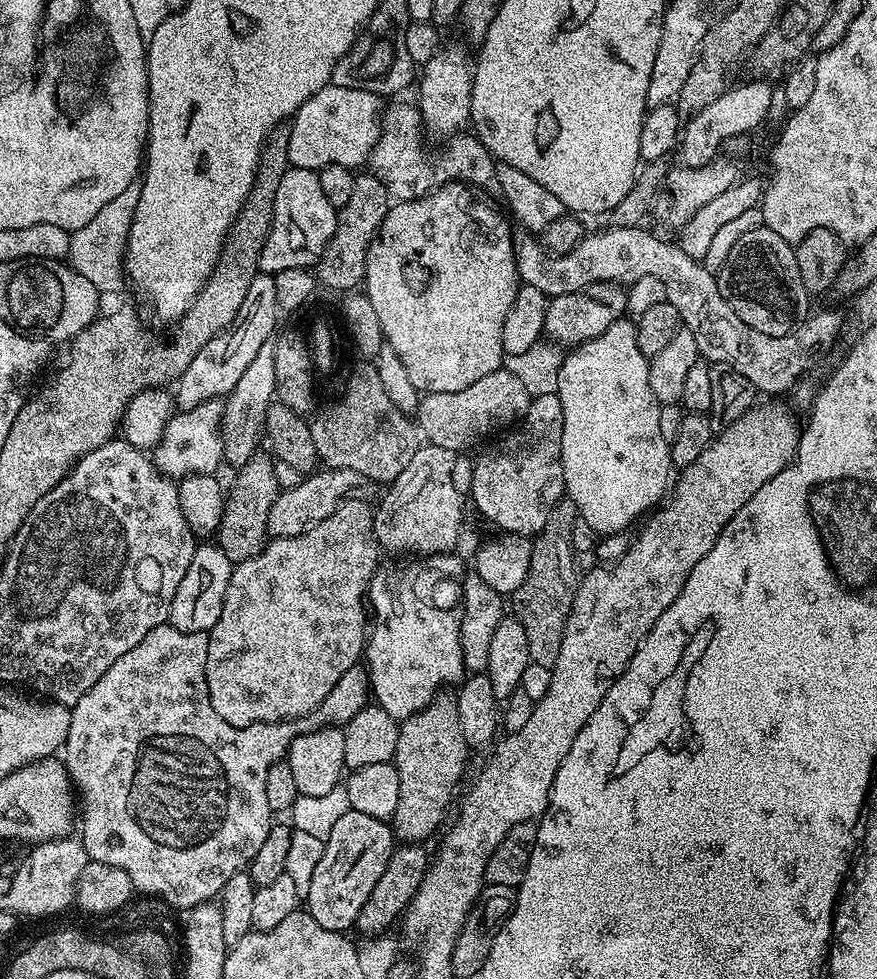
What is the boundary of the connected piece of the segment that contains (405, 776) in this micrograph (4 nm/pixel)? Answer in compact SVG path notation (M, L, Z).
M441 691L422 711L403 720L394 757L398 770L398 810L394 810L390 821L397 841L419 844L435 834L456 792L456 783L464 776L468 755L468 743L462 738L462 726L458 726L455 691Z

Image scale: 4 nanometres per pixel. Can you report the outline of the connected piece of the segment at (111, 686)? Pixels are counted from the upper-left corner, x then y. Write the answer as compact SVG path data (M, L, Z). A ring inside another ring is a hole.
M171 623L159 624L157 628L150 630L150 634L146 634L146 638L142 638L142 642L138 642L138 646L134 646L134 650L126 650L126 654L122 654L122 658L118 658L118 662L114 662L114 666L110 666L110 670L106 670L106 674L102 674L102 678L98 678L98 682L94 682L94 686L90 686L90 690L86 690L86 694L82 694L82 698L71 705L70 734L62 749L64 766L78 793L78 832L80 828L79 835L88 852L88 859L97 860L106 866L118 866L118 870L126 870L137 893L165 900L173 910L191 910L199 904L215 901L226 882L230 882L234 874L245 871L251 865L254 854L258 854L262 842L266 842L266 834L270 834L274 823L274 813L266 800L267 771L287 757L288 748L294 738L302 732L313 732L315 728L348 724L350 718L354 718L354 714L358 714L358 710L362 710L370 700L368 673L363 667L357 666L346 670L346 674L338 678L334 690L330 690L330 694L326 694L326 698L322 698L319 706L307 716L301 716L299 720L279 720L273 724L251 724L245 728L235 728L210 706L204 677L207 653L208 633L183 632L173 628Z

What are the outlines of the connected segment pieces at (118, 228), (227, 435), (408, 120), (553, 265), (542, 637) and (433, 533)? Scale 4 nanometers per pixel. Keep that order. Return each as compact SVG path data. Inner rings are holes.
M133 183L105 204L103 208L82 228L73 231L68 240L68 264L82 278L87 278L102 294L116 292L125 285L125 242L129 238L130 222L138 204L139 183Z
M275 339L262 342L262 350L246 366L242 378L238 378L238 386L223 401L224 416L220 420L220 432L224 436L224 459L233 469L239 470L250 457L257 455L259 444L264 436L266 410L277 399L276 379L274 378Z
M396 104L382 116L382 131L370 157L370 172L386 186L393 201L417 200L433 188L444 184L463 182L477 190L496 188L497 161L486 150L475 134L451 137L437 156L428 156L424 149L426 139L419 107Z
M644 226L607 227L601 232L589 231L584 239L577 242L574 250L561 256L549 252L535 235L517 235L513 243L516 273L523 283L542 290L542 294L549 298L574 294L574 290L582 290L587 284L627 286L638 282L638 278L659 278L662 286L666 286L666 300L672 303L674 310L678 310L681 325L694 334L701 357L713 365L738 370L742 378L750 378L760 394L787 393L797 380L807 377L811 373L808 371L831 350L840 328L842 332L842 316L840 320L838 313L813 311L807 320L790 330L790 334L762 334L762 330L746 326L746 322L734 314L730 302L722 298L717 277L701 261L683 252L679 243L667 244L651 236Z
M567 498L560 500L558 506L554 506L554 510L550 510L550 518L546 518L546 526L542 526L542 530L536 533L532 540L533 553L530 556L530 566L526 573L526 578L523 579L516 592L513 592L510 596L511 611L514 613L516 620L522 622L522 630L526 630L529 661L538 666L552 668L558 662L558 654L562 650L562 638L566 630L566 622L576 597L578 575L576 576L576 564L572 561L574 559L572 527L577 518L574 502Z
M427 442L417 447L406 470L387 485L380 505L375 505L372 525L376 543L385 553L409 552L412 558L448 554L460 540L460 523L464 520L462 495L454 490L453 465L457 453Z

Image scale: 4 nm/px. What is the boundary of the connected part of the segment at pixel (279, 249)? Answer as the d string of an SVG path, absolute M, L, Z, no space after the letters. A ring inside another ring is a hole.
M289 167L288 172L282 174L278 198L274 198L274 222L266 246L262 246L260 272L275 274L287 269L311 269L334 234L337 215L338 209L322 191L319 171Z

